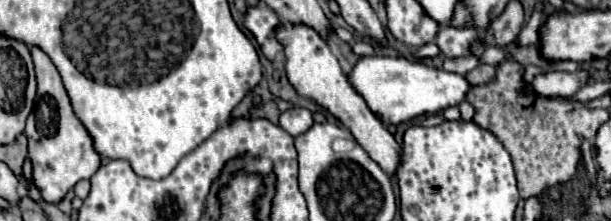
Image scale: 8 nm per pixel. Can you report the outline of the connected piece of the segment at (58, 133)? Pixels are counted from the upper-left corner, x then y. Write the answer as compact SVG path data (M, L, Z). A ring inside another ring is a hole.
M37 47L31 49L31 55L37 73L37 99L35 113L31 113L25 135L29 139L29 157L33 161L33 181L45 201L59 203L77 181L91 179L91 175L101 167L101 157L93 147L89 131L75 117L67 91L61 83L61 75L51 59Z

